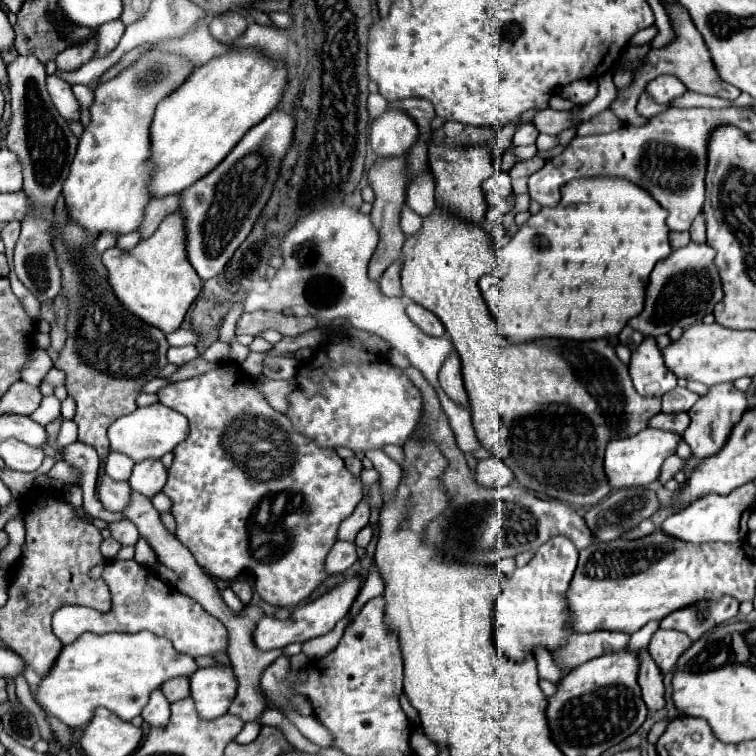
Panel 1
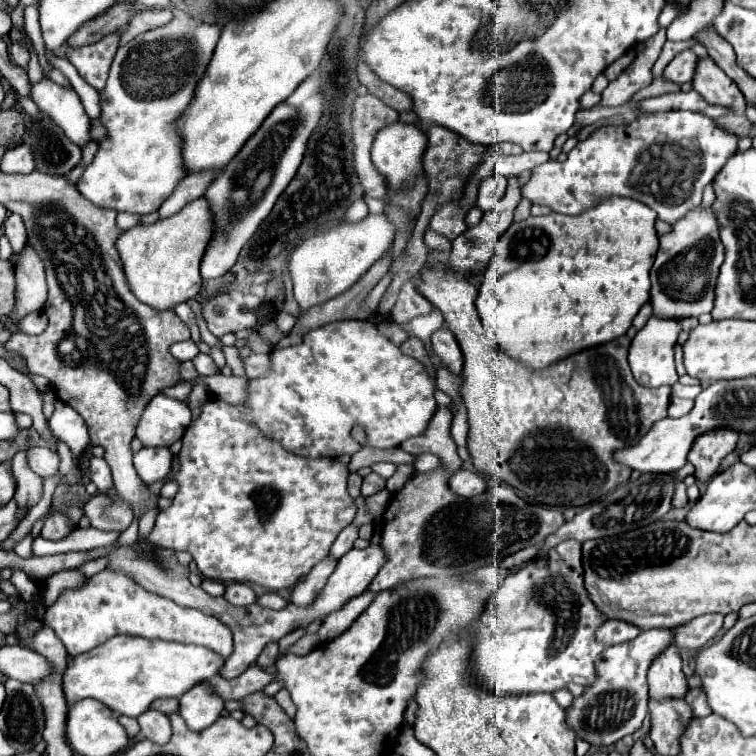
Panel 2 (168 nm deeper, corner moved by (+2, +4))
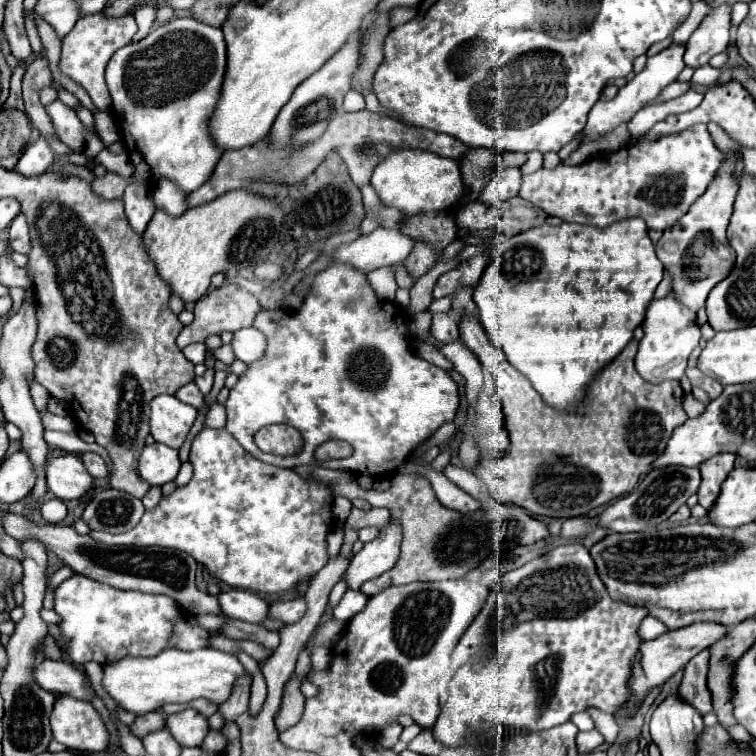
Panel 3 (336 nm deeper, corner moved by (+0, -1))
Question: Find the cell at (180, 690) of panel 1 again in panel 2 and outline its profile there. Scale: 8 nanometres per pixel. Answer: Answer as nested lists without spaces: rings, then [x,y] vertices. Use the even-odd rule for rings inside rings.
[[[158,699],[154,701],[154,705],[150,705],[150,709],[158,709],[160,713],[174,713],[178,711],[178,699]]]

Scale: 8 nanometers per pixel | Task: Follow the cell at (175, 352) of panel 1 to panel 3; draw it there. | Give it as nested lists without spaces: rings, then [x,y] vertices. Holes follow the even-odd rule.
[[[192,344],[192,346],[186,346],[182,350],[182,354],[192,362],[192,364],[200,364],[204,362],[206,358],[206,346],[204,344]]]

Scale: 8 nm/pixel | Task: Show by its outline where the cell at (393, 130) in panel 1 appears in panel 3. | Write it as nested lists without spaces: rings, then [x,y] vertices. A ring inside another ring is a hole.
[[[400,148],[376,166],[372,186],[386,206],[398,208],[406,216],[430,210],[448,210],[448,206],[460,198],[460,170],[456,170],[456,160],[452,158],[442,158],[426,150]]]

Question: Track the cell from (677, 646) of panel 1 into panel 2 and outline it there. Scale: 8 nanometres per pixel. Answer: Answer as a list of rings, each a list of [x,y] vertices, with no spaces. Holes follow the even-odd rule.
[[[670,645],[648,671],[650,699],[684,699],[688,683],[682,673],[682,659],[676,645]]]

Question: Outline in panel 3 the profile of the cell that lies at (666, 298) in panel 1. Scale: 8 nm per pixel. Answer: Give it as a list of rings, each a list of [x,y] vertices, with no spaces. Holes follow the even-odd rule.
[[[728,156],[712,188],[708,188],[690,206],[688,214],[684,214],[684,218],[680,218],[676,226],[664,230],[662,238],[656,242],[656,256],[664,264],[666,274],[672,278],[674,298],[694,314],[706,306],[708,292],[720,280],[724,280],[734,266],[736,256],[726,240],[726,228],[732,214],[732,202],[736,196],[736,180],[732,178],[732,170],[734,158]]]

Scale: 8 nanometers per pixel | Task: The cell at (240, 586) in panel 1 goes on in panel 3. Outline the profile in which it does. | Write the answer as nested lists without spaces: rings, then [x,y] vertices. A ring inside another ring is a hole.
[[[248,590],[222,592],[218,596],[218,602],[222,606],[222,612],[228,618],[244,620],[244,622],[252,622],[252,624],[262,622],[264,616],[268,614],[268,608],[270,608],[266,600],[262,600],[260,596],[256,596]]]

